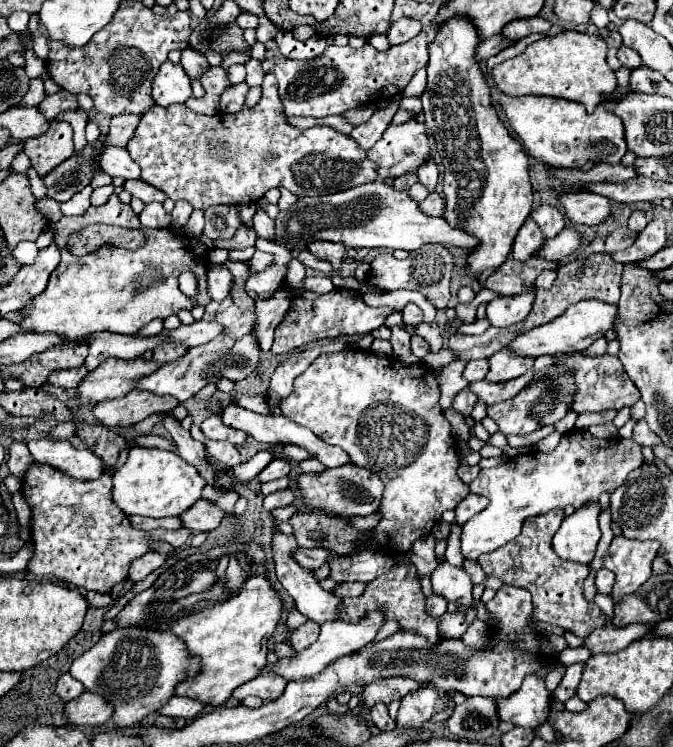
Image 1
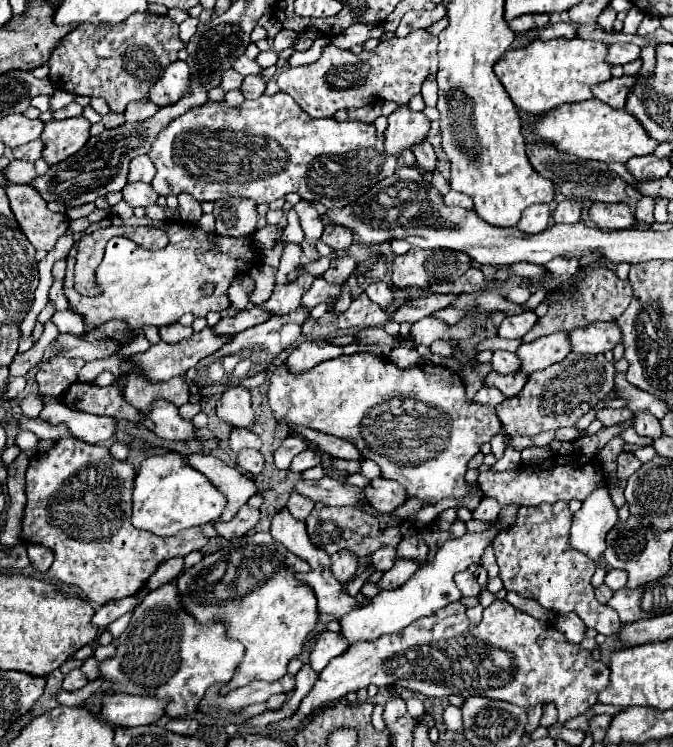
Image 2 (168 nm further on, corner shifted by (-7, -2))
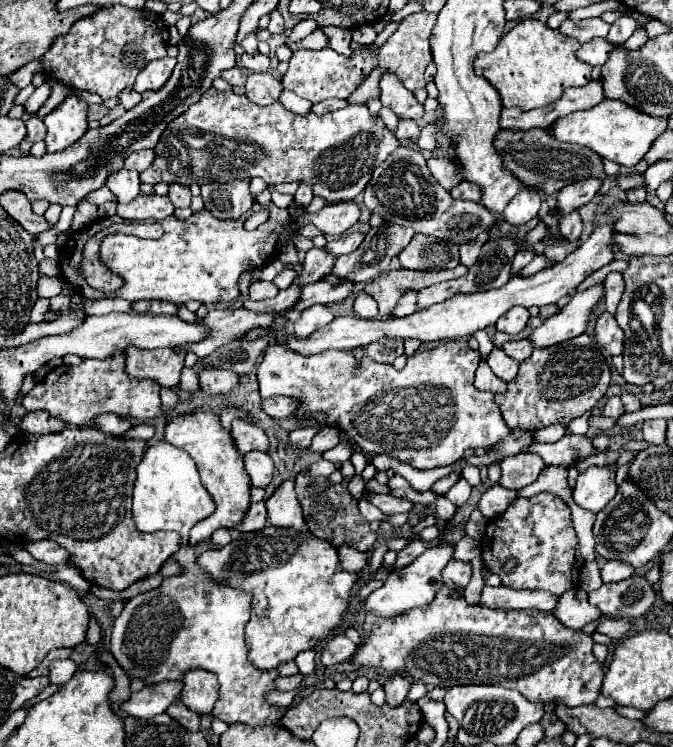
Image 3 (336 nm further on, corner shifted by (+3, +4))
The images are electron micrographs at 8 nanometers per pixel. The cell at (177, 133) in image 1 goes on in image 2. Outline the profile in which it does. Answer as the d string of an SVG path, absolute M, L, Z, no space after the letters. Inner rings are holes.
M278 92L274 96L260 96L256 100L244 100L240 106L228 106L222 102L206 102L200 108L192 108L184 116L172 120L156 138L150 154L158 168L152 188L162 194L180 192L192 194L198 202L214 202L226 196L252 198L256 204L274 202L290 192L300 194L304 200L314 200L326 208L342 208L360 198L370 186L394 174L398 158L386 154L384 136L376 134L374 124L366 122L336 122L334 118L310 118L292 96ZM262 138L262 144L252 140Z

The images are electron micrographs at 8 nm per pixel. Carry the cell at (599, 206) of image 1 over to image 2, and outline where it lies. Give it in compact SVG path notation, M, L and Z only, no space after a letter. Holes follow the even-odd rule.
M594 202L590 208L590 218L596 222L600 230L628 230L638 224L626 202L620 204Z

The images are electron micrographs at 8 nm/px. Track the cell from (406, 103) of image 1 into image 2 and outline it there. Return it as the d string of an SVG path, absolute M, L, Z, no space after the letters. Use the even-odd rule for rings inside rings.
M428 78L428 80L422 84L422 96L424 96L426 106L436 106L436 100L438 100L438 86L436 86L436 80Z

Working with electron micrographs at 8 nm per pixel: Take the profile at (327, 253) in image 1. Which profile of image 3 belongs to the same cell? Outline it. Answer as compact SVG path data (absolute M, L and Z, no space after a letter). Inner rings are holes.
M344 202L336 206L324 206L320 212L312 214L314 226L324 236L340 236L360 218L360 208L354 202Z

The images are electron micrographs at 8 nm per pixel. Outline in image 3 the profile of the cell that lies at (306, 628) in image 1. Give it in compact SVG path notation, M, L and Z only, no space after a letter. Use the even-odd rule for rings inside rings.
M338 634L338 636L334 636L328 642L326 648L322 648L320 662L324 666L332 666L332 664L338 664L338 662L346 662L354 654L354 648L356 648L356 644L352 640L348 640L346 636Z

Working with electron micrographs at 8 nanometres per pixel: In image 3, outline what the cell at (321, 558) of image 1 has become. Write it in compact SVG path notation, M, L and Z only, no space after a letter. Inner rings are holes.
M342 544L338 548L338 562L340 562L342 570L346 570L346 572L360 572L368 564L368 554L356 552L354 548Z

